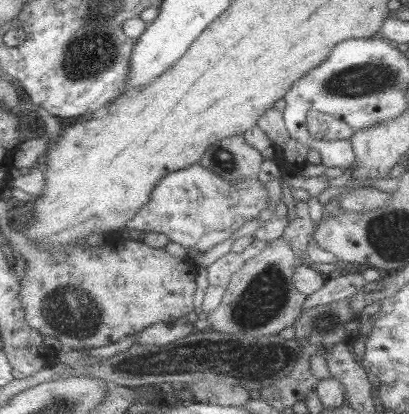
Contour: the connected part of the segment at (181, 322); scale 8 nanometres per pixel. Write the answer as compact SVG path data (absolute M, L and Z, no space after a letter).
M176 317L169 321L158 321L144 329L138 335L138 344L141 345L169 345L179 341L197 331L196 322L187 317Z

